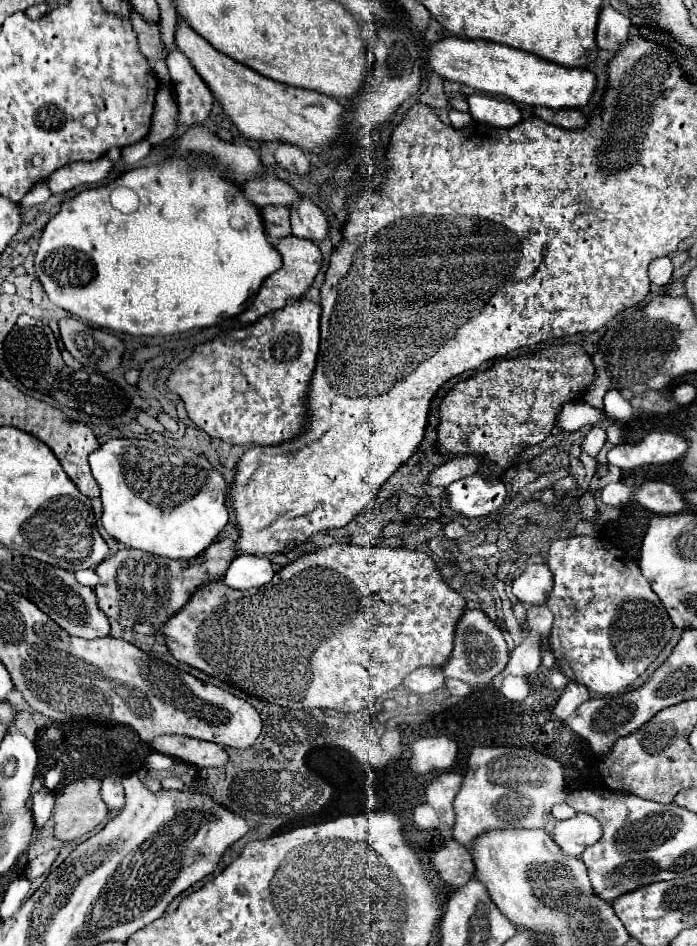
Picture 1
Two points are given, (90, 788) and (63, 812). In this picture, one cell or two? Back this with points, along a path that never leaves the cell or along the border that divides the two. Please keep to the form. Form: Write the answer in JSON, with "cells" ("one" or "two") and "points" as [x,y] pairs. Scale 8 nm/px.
{"cells":"one","points":[[75,801]]}

